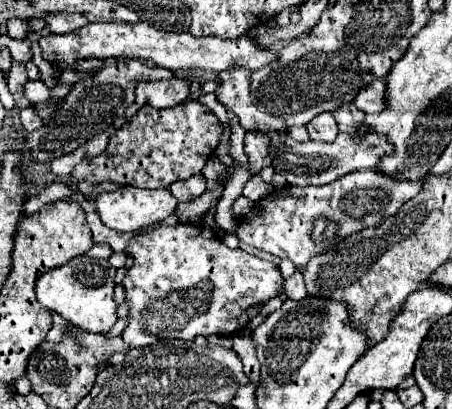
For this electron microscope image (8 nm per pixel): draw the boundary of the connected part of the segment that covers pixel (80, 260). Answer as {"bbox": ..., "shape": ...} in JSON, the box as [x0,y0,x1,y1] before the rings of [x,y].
{"bbox":[36,255,116,333],"shape":[[[78,255],[68,263],[54,267],[36,279],[36,297],[50,311],[60,313],[68,323],[78,325],[90,333],[108,333],[116,323],[116,301],[114,301],[114,275],[116,269],[106,259],[92,259]]]}

